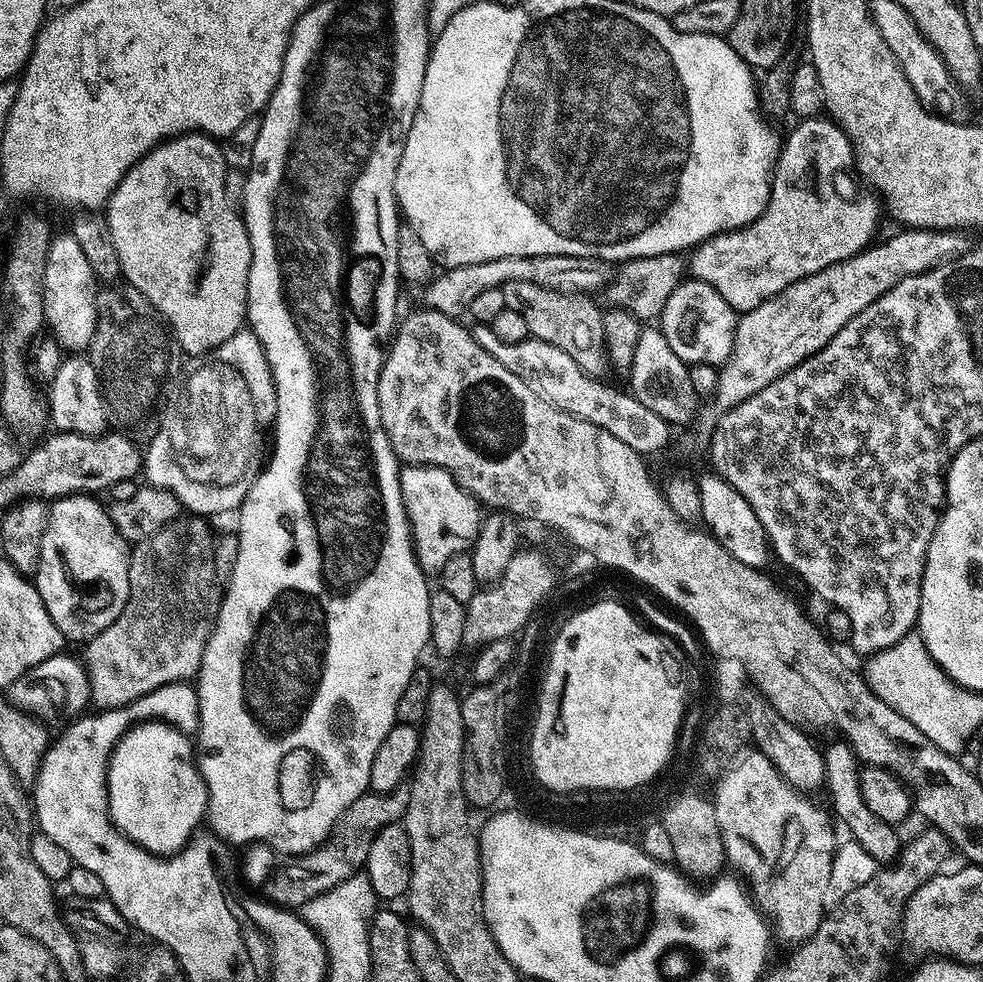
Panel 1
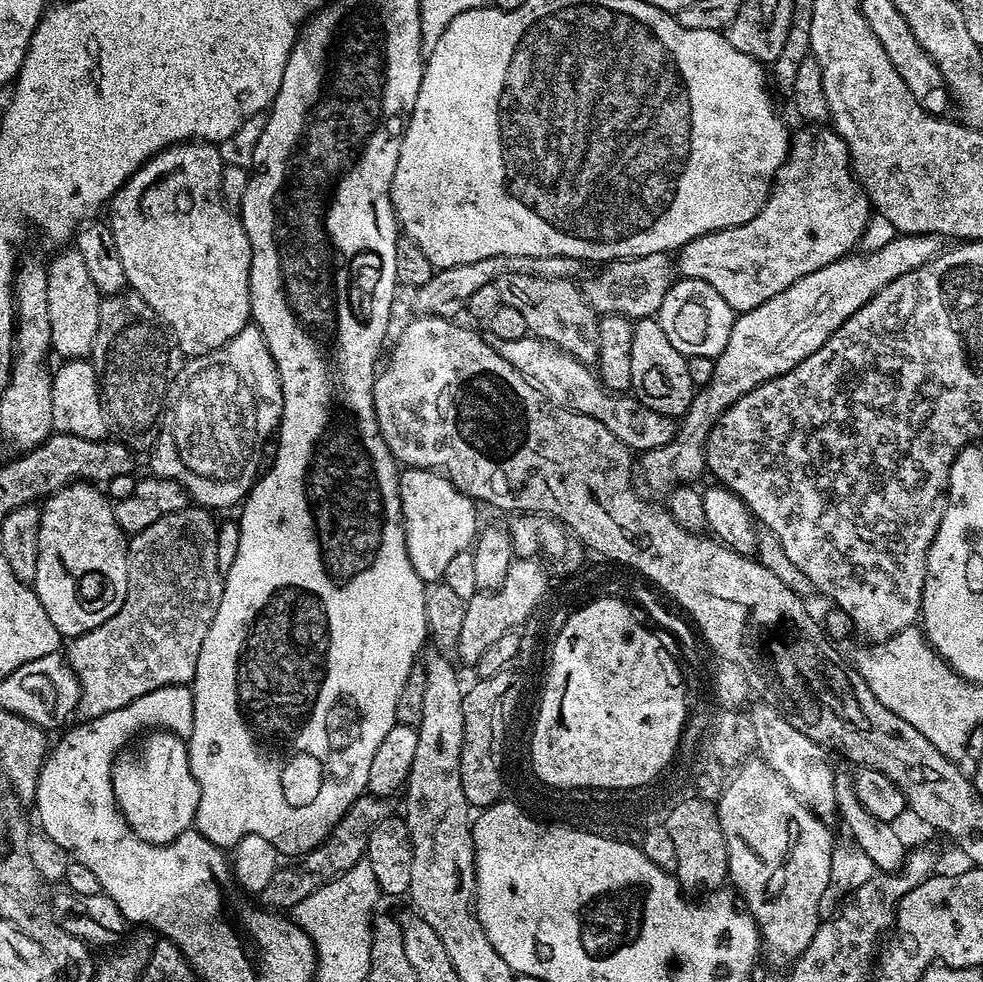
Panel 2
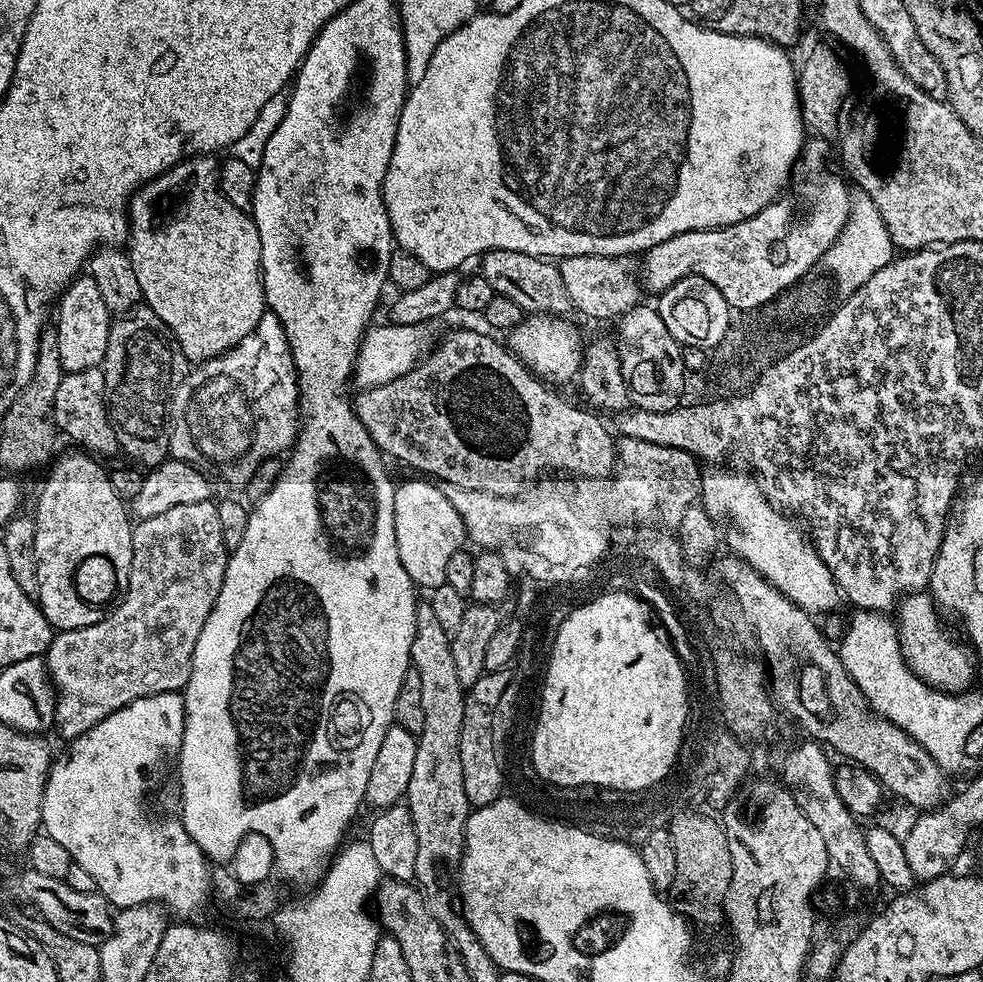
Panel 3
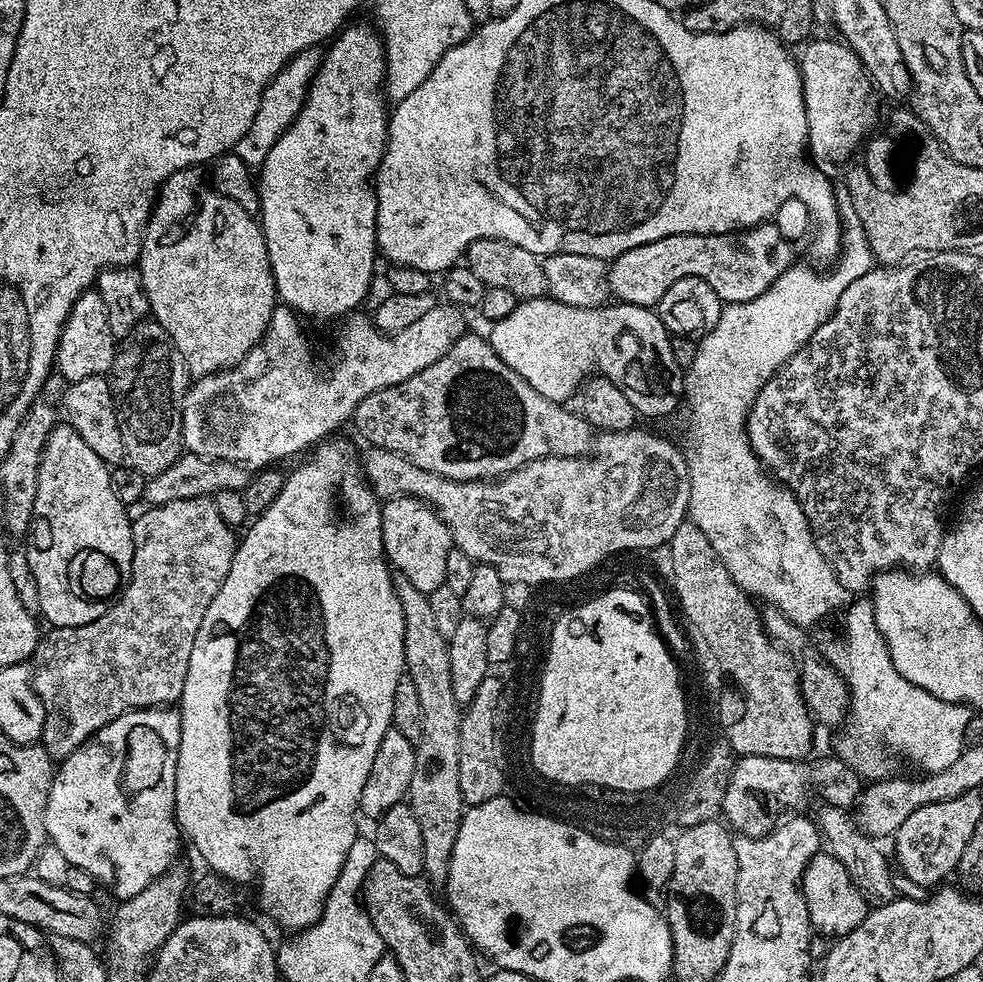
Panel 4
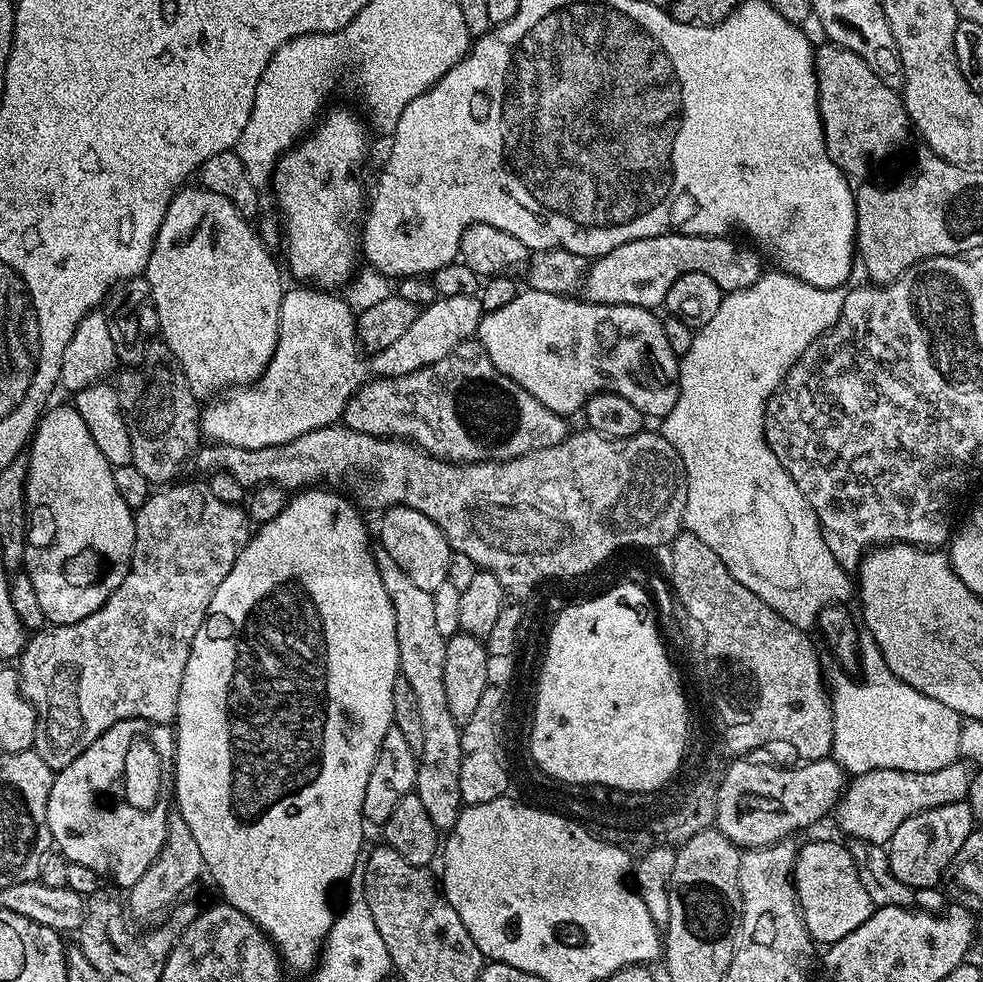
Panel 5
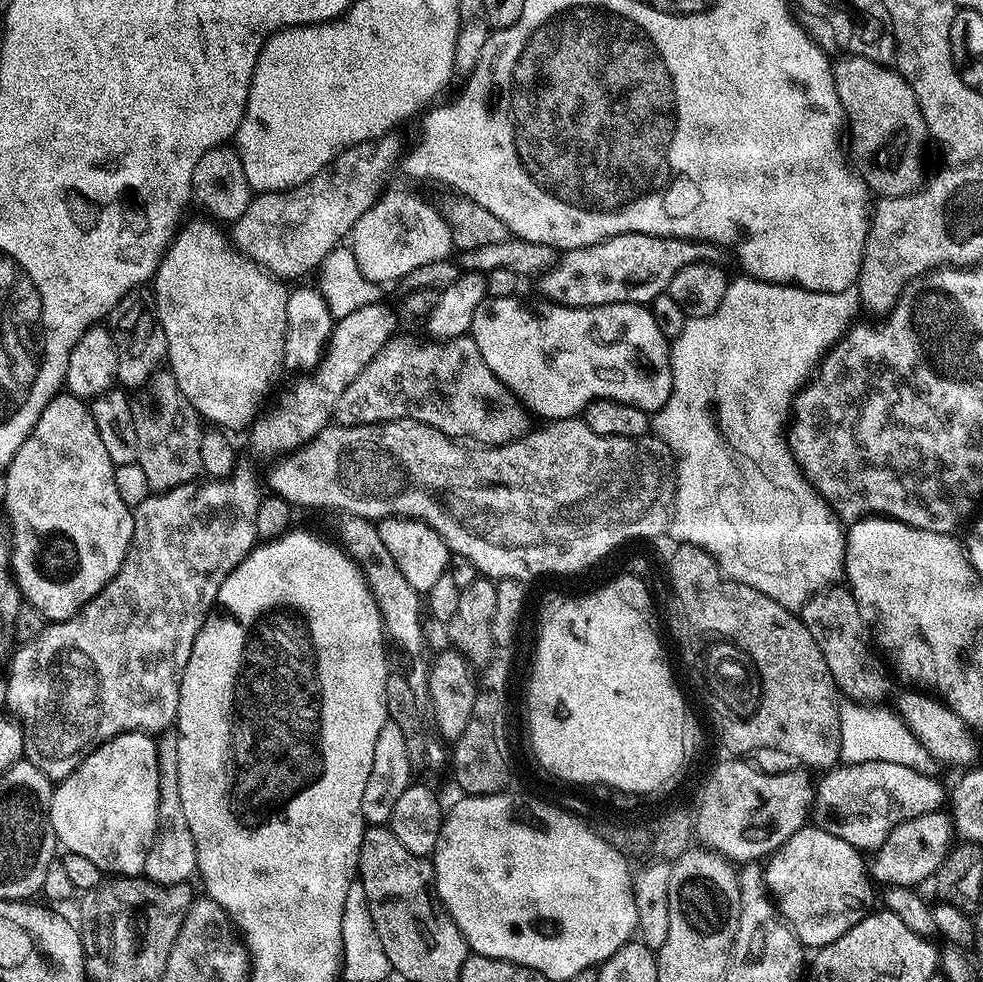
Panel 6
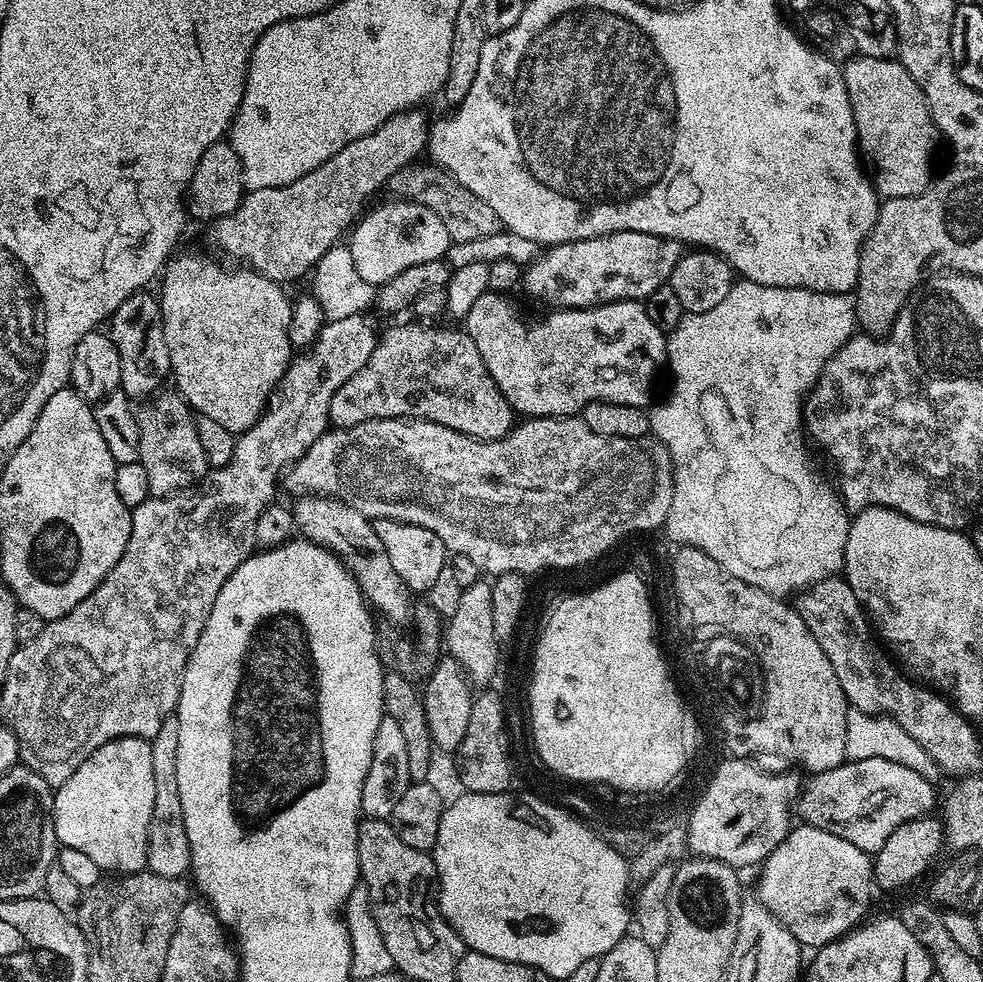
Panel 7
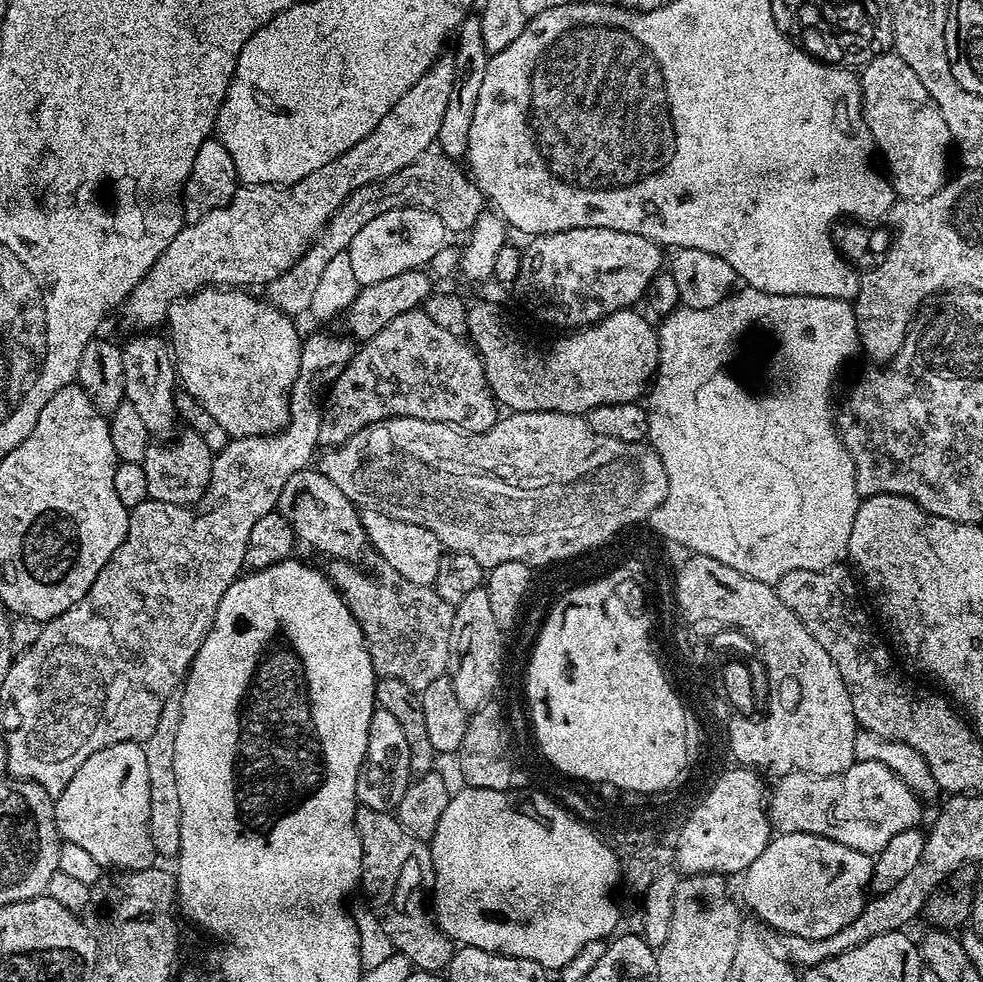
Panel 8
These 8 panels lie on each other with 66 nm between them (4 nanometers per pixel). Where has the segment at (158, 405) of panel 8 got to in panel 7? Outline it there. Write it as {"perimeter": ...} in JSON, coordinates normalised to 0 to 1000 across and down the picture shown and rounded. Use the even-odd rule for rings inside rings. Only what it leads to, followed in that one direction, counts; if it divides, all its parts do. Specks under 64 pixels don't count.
{"perimeter":[[[143,295],[128,303],[112,324],[112,341],[118,349],[122,370],[122,395],[127,403],[138,409],[152,406],[164,394],[163,387],[172,386],[175,377],[169,340],[163,331],[163,308],[153,298]]]}

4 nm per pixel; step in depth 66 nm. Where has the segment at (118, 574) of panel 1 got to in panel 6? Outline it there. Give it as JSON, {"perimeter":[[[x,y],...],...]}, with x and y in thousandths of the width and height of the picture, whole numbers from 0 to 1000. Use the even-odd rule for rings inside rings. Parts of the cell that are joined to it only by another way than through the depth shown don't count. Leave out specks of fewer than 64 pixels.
{"perimeter":[[[59,401],[49,410],[47,418],[43,418],[35,438],[31,438],[26,450],[18,454],[18,462],[14,462],[14,466],[3,482],[3,485],[5,484],[4,515],[8,519],[6,527],[12,533],[12,551],[14,552],[12,579],[20,598],[20,606],[42,623],[46,632],[69,631],[75,625],[79,625],[86,615],[93,613],[114,592],[116,585],[120,585],[128,568],[128,560],[136,544],[136,527],[134,526],[135,518],[124,511],[123,504],[120,503],[116,493],[118,476],[119,474],[114,471],[112,462],[108,462],[108,453],[104,450],[104,445],[100,443],[100,434],[96,434],[93,414],[80,403]]]}

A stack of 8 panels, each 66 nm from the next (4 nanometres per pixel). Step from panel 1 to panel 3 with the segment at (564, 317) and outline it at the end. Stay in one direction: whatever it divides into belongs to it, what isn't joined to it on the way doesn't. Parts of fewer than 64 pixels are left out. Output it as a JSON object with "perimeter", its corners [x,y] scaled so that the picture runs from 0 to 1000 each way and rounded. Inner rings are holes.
{"perimeter":[[[503,255],[487,262],[487,280],[498,287],[502,298],[506,301],[520,303],[531,312],[534,320],[556,320],[573,323],[574,317],[582,314],[580,303],[576,299],[576,291],[572,291],[569,272],[561,264],[531,259],[523,255]]]}

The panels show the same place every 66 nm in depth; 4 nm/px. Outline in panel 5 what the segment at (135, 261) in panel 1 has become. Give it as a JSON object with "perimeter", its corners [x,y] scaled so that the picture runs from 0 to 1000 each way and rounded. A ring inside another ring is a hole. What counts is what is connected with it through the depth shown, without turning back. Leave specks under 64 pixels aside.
{"perimeter":[[[187,189],[179,197],[179,201],[173,206],[169,214],[169,222],[165,222],[165,230],[159,239],[159,245],[155,252],[155,258],[151,264],[149,283],[153,287],[153,295],[157,303],[157,312],[161,320],[163,329],[162,341],[167,342],[167,350],[172,354],[174,366],[180,367],[185,373],[185,377],[191,386],[193,397],[200,405],[216,405],[221,401],[237,393],[251,393],[257,387],[261,387],[271,377],[275,365],[281,355],[283,348],[283,328],[285,327],[285,317],[287,316],[287,303],[291,296],[291,288],[285,282],[285,273],[281,270],[279,262],[273,258],[270,245],[262,239],[261,233],[254,229],[253,221],[247,218],[230,202],[224,198],[218,198],[214,193],[202,189],[191,191]]]}

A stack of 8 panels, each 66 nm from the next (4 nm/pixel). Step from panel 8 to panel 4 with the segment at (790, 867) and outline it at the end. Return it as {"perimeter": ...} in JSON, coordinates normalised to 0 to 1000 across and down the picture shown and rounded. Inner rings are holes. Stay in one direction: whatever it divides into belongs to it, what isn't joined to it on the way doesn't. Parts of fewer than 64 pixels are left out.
{"perimeter":[[[841,866],[831,868],[820,881],[814,903],[818,910],[822,934],[833,952],[835,949],[838,953],[846,953],[845,955],[860,953],[883,934],[884,918],[879,915],[873,902],[869,902],[865,890],[861,890],[861,882],[857,882],[857,878],[852,878],[852,874],[848,874]]]}

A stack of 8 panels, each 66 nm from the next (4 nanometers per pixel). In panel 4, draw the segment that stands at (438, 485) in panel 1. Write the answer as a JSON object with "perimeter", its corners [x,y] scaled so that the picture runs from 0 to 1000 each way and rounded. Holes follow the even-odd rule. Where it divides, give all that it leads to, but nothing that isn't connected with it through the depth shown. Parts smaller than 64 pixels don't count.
{"perimeter":[[[400,505],[390,510],[387,522],[391,537],[391,564],[396,575],[430,603],[446,601],[454,589],[454,564],[462,557],[460,545],[437,514],[423,505]]]}

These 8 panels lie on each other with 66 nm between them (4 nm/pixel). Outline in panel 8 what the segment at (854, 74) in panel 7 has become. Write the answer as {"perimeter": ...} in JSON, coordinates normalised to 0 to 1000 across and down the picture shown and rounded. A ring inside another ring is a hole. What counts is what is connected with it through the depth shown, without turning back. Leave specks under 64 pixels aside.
{"perimeter":[[[910,52],[886,58],[879,67],[879,73],[874,74],[879,96],[879,123],[894,162],[895,159],[899,162],[898,170],[906,182],[908,197],[921,204],[948,200],[966,179],[964,151],[966,155],[969,146],[958,112],[954,112],[934,75],[930,75]]]}

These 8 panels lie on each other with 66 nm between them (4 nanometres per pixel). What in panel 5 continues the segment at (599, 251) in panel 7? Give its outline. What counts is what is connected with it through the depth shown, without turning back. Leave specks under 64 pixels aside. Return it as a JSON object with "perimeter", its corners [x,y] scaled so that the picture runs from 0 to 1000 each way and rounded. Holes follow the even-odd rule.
{"perimeter":[[[693,236],[637,246],[614,261],[605,262],[597,270],[592,301],[600,310],[640,310],[667,316],[674,311],[682,291],[686,291],[694,279],[703,277],[726,283],[733,298],[750,297],[771,287],[775,280],[774,258],[765,253],[748,248],[741,240],[696,240]]]}

